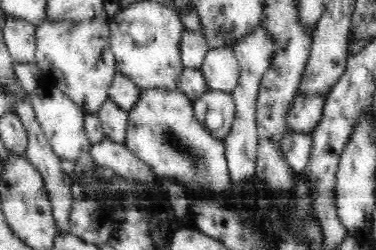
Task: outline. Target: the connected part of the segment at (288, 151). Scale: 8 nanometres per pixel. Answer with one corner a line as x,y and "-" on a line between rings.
287,134
279,144
279,153
297,175
302,174
308,165
312,152
311,134

